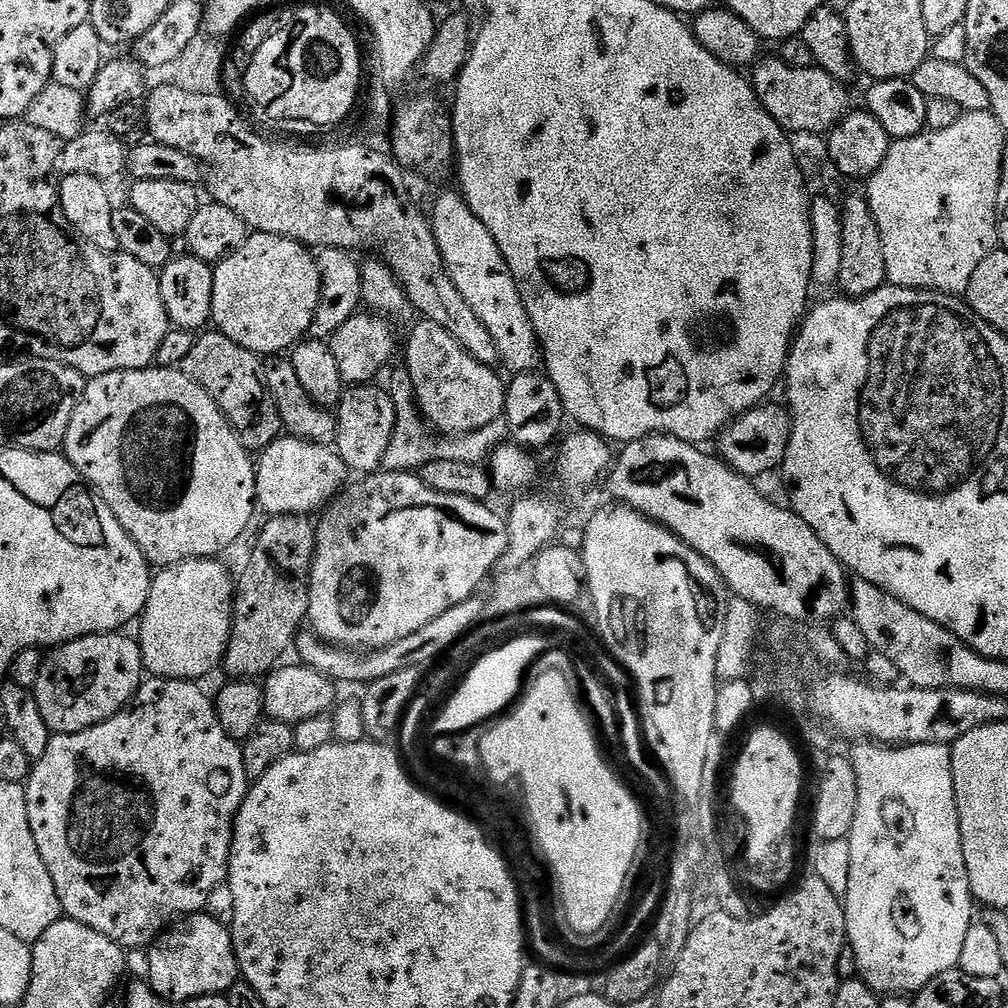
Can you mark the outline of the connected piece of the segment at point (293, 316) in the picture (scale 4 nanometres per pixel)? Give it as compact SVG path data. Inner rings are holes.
M265 232L249 235L233 256L227 256L215 265L212 277L214 298L211 323L220 327L219 335L223 339L233 340L261 358L276 358L295 349L313 331L320 304L320 266L317 257L303 244Z

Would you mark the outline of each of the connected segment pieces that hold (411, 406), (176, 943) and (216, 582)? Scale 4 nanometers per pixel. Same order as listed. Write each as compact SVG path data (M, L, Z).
M400 366L390 376L388 393L394 404L395 426L391 435L390 447L381 464L381 469L388 473L418 472L431 461L462 462L463 465L483 465L487 463L499 447L505 447L512 440L509 420L500 417L489 426L478 431L465 433L461 440L450 441L450 444L438 442L438 439L427 426L423 413L416 402L416 391L413 379L406 366Z
M197 914L185 919L176 926L181 928L173 927L165 931L156 943L147 949L147 983L163 1000L167 1000L169 1005L187 1005L203 996L231 993L236 980L238 984L241 979L240 962L236 957L236 947L229 925L208 915Z
M216 558L206 560L188 560L184 564L176 564L173 568L165 568L155 573L152 581L152 593L148 596L148 604L144 607L144 615L139 621L140 636L138 635L138 643L140 645L140 653L144 659L144 666L149 677L161 676L161 681L171 682L173 680L190 680L193 682L203 681L203 676L208 676L217 667L218 669L224 663L224 656L228 653L228 643L232 638L232 611L234 609L234 601L238 595L237 585L234 583L234 576L227 572L220 565L221 561Z

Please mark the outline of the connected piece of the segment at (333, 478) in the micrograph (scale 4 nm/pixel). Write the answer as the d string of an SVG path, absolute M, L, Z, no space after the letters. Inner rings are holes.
M281 436L273 444L263 449L261 460L258 460L256 471L257 505L269 517L305 517L318 508L323 509L342 492L350 478L348 467L342 462L335 449L327 445L308 443L296 437Z

